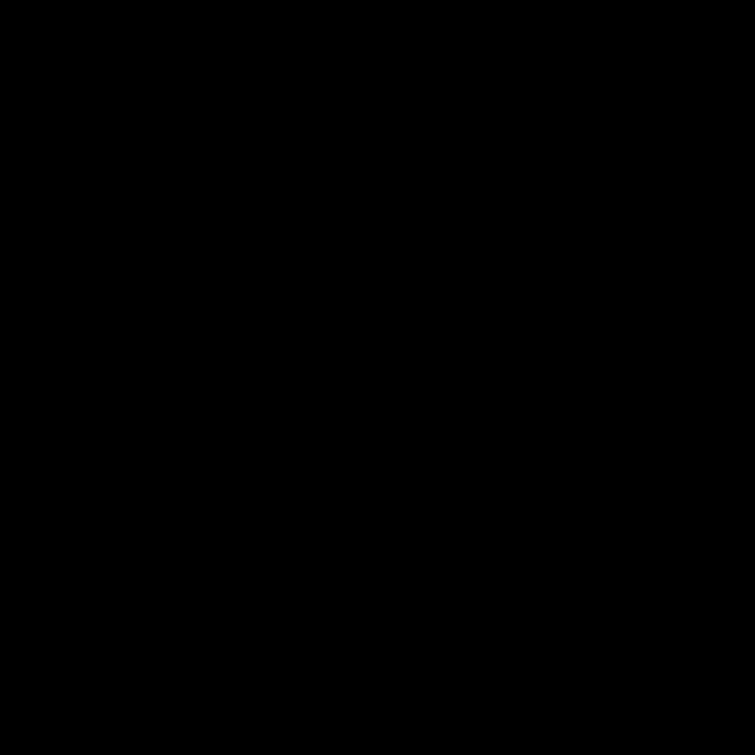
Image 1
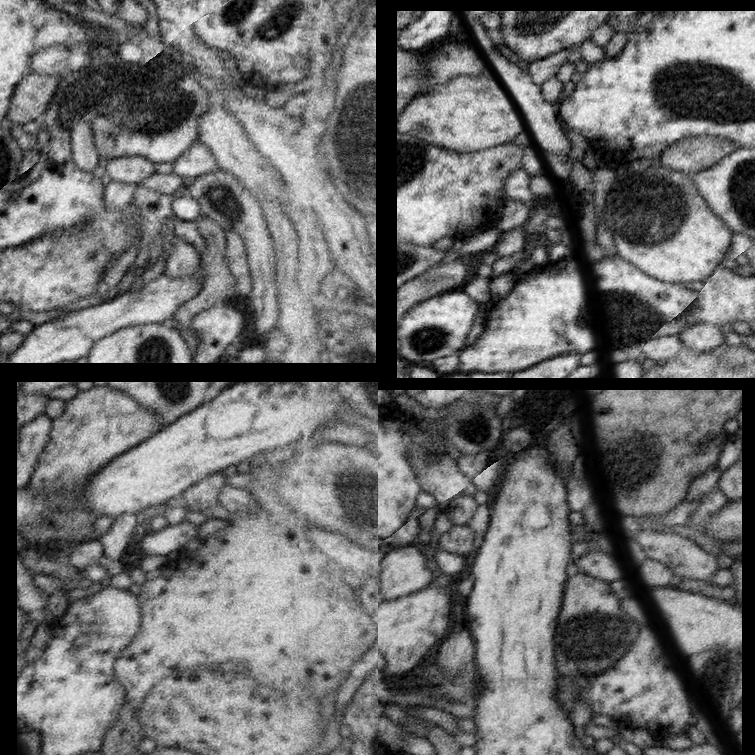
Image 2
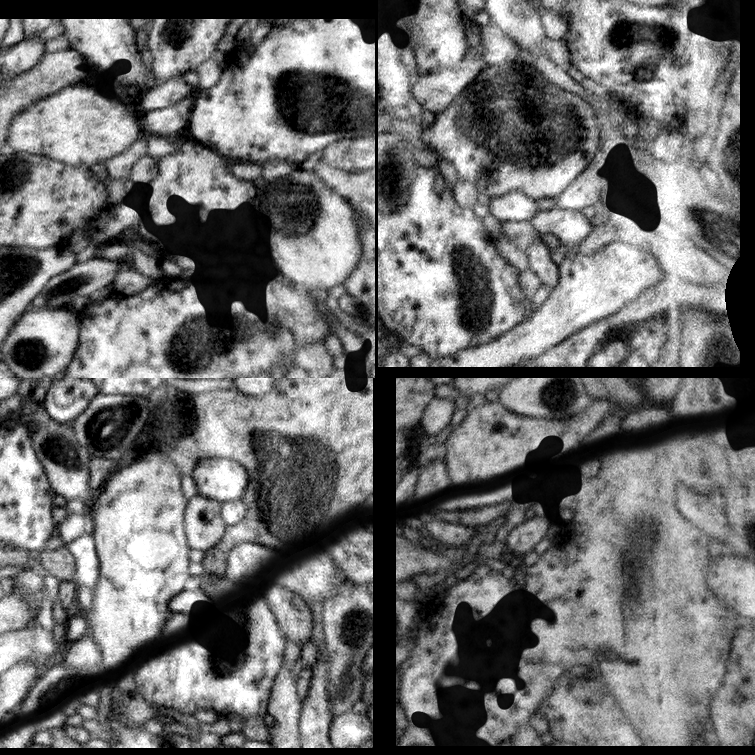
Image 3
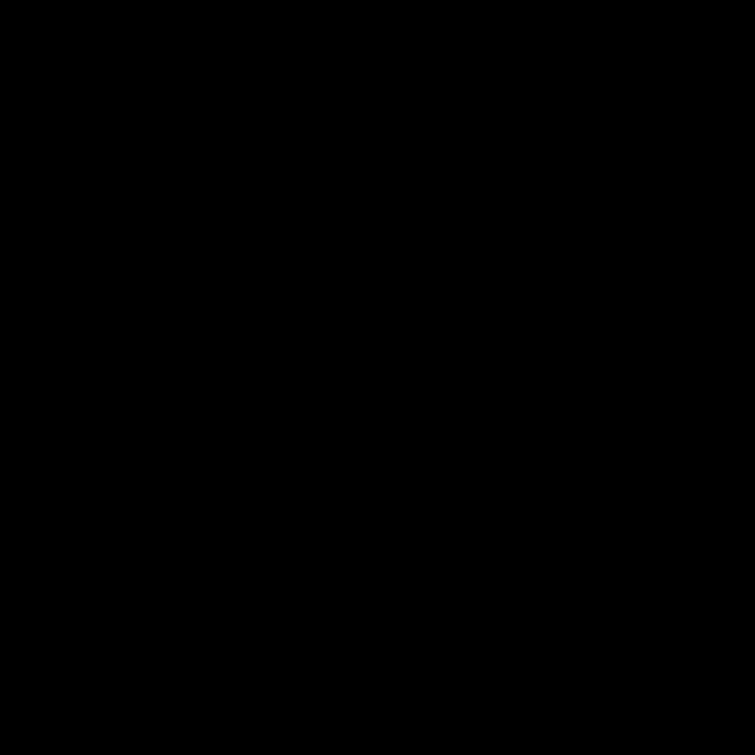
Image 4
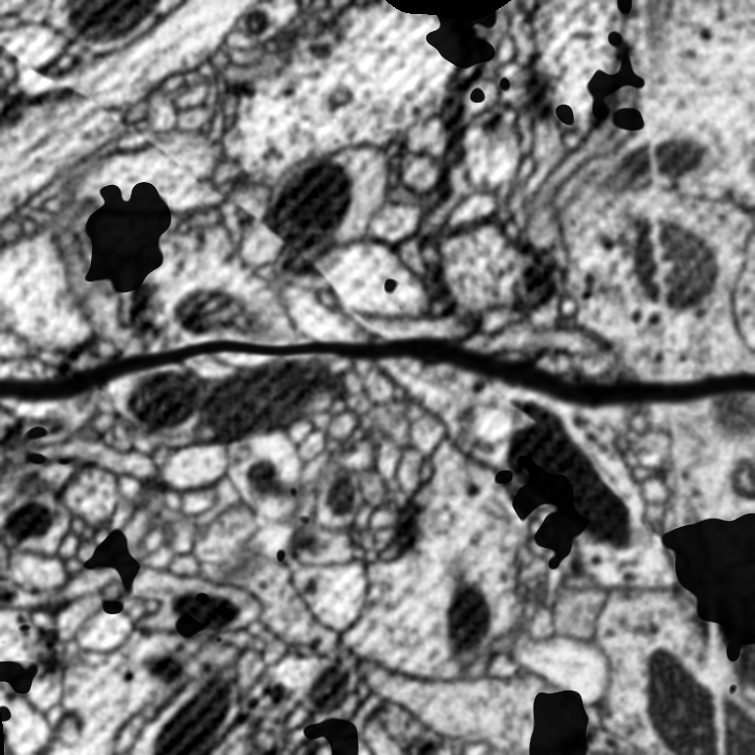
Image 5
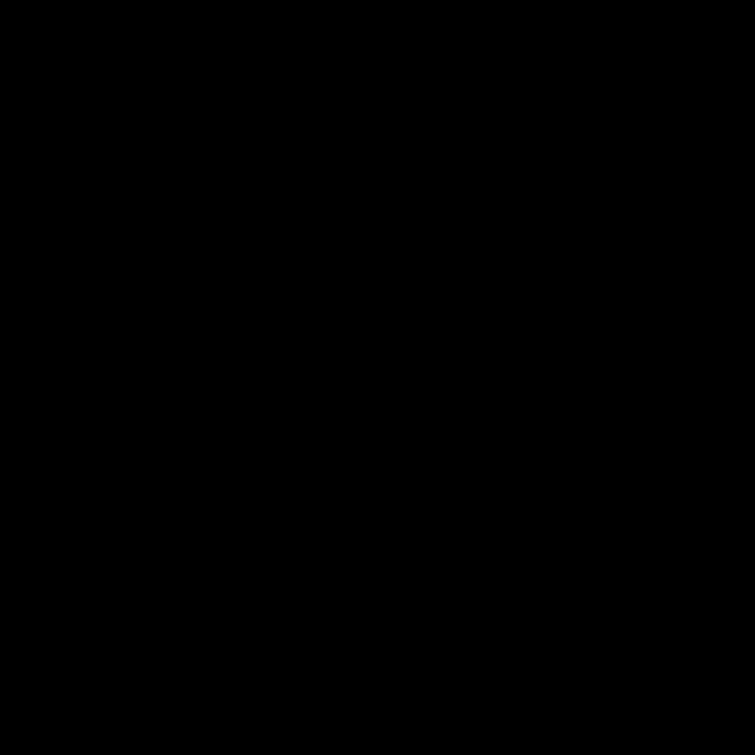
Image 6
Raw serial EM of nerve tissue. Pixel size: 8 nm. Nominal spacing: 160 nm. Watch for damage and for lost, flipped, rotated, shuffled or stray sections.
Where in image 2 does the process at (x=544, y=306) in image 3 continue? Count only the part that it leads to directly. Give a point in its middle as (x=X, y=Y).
(x=70, y=339)

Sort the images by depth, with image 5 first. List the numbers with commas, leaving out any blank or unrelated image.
5, 2, 3

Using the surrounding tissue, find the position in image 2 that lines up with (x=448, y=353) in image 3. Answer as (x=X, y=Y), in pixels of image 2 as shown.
(x=63, y=313)

